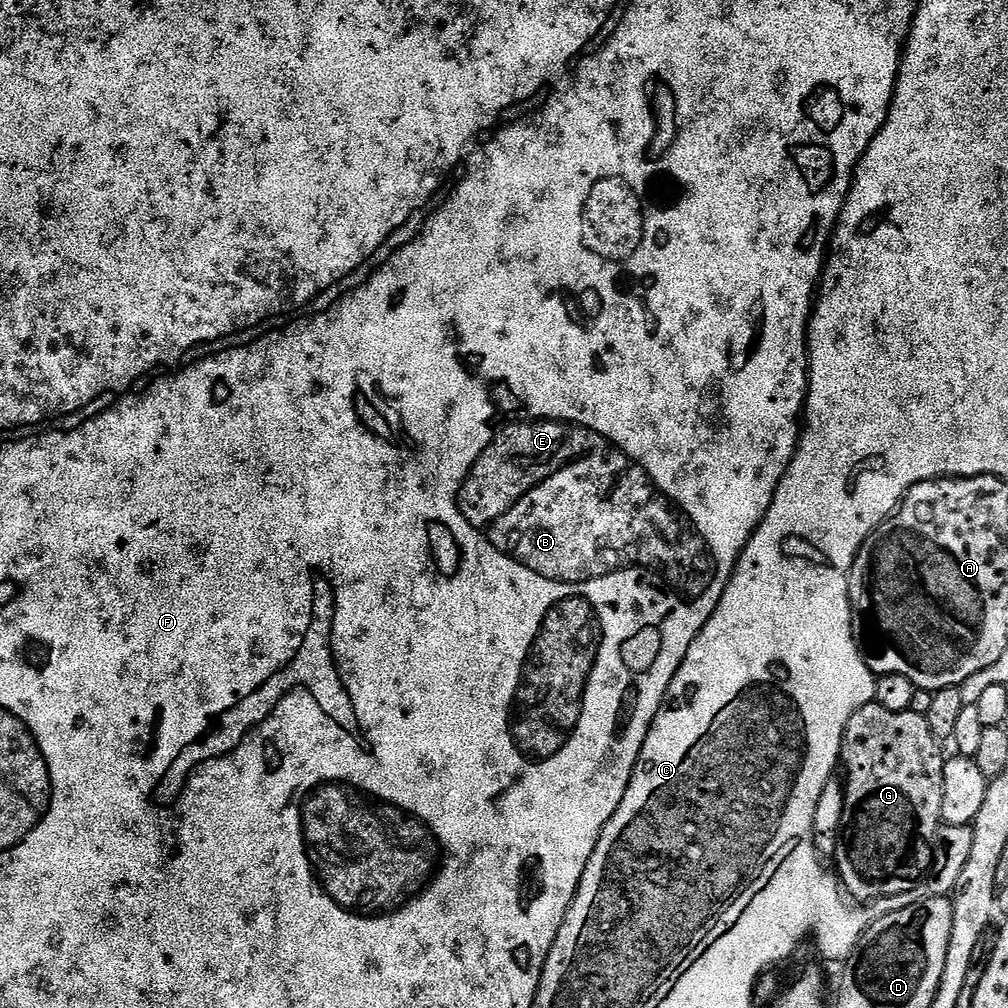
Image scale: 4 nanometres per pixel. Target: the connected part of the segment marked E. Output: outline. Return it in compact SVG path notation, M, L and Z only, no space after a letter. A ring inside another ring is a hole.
M510 414L498 422L494 436L489 437L488 444L477 452L476 460L468 464L456 484L455 493L451 495L456 513L461 515L464 524L470 528L484 524L492 518L500 518L510 512L510 506L518 502L534 488L534 484L546 478L560 462L572 456L572 446L576 450L578 442L590 442L596 436L609 436L609 432L600 432L599 428L585 426L580 422L567 420L567 417L555 414Z

